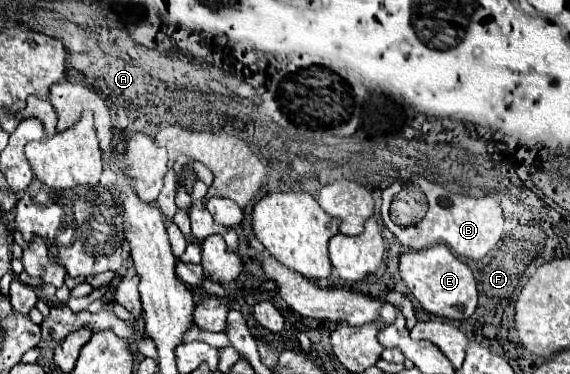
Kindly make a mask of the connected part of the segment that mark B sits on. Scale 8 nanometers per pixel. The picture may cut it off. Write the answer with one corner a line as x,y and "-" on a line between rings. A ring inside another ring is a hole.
418,177
418,189
422,189
422,193
426,193
428,213
426,213
426,217
422,217
422,221
418,221
418,225
410,225
410,229
398,229
398,225
394,225
394,221
390,221
390,201
394,201
394,193
398,193
398,183
394,183
394,185
390,185
382,191
380,215
384,219
384,225
394,233
394,237
406,249
416,249
418,251
418,249
428,249
436,243
444,243
456,255
478,261
478,259
486,257
496,247
496,243
502,239
504,217
502,217
500,205
492,197
476,199
476,197
452,195
444,187
428,183
422,177

